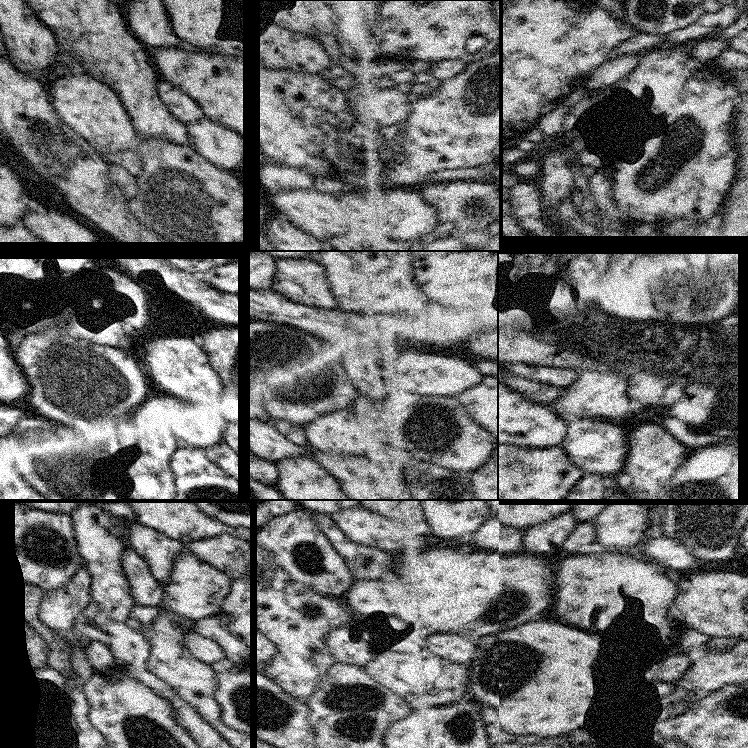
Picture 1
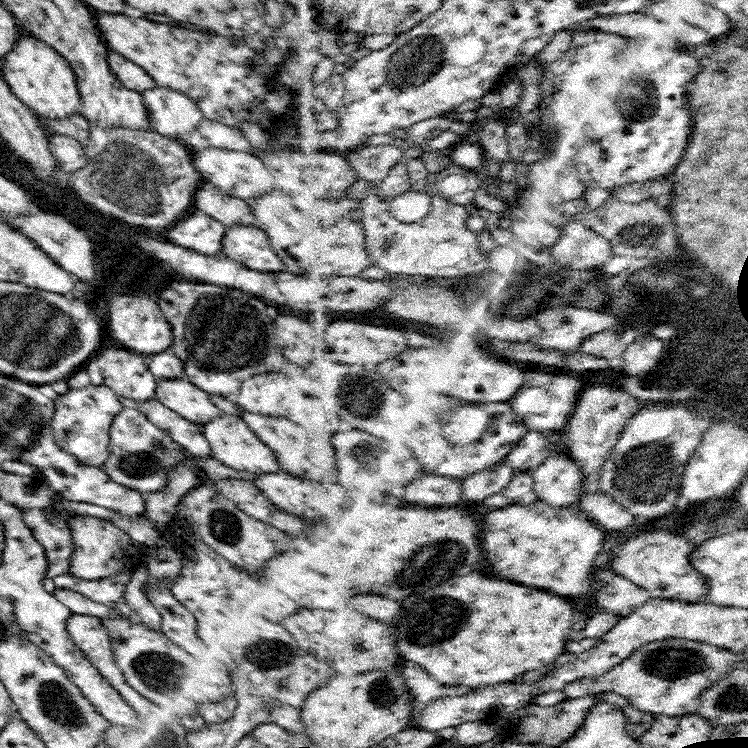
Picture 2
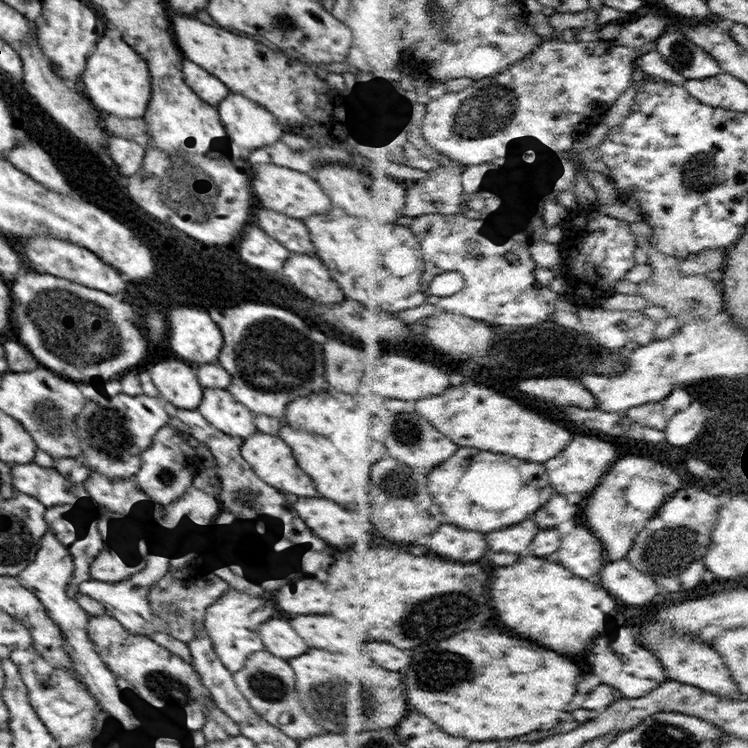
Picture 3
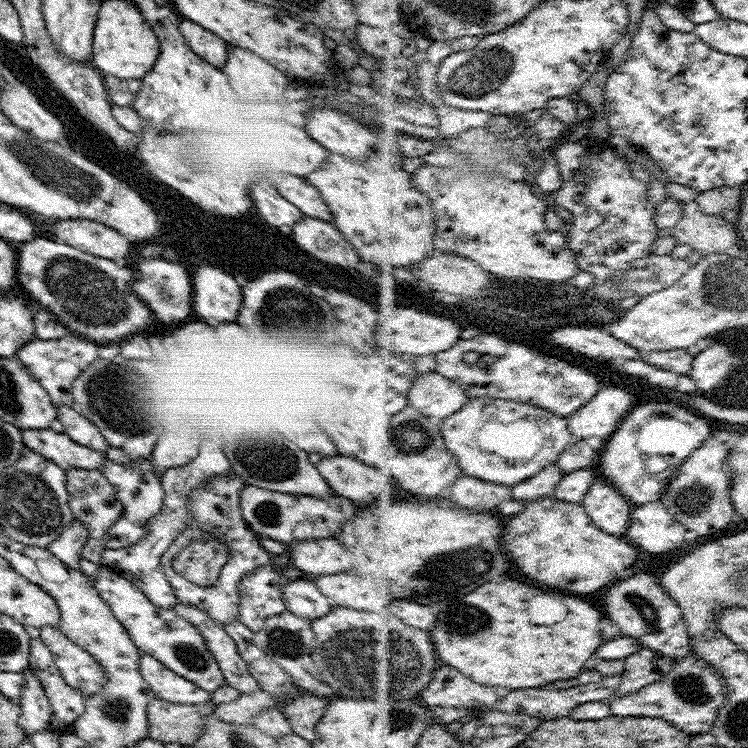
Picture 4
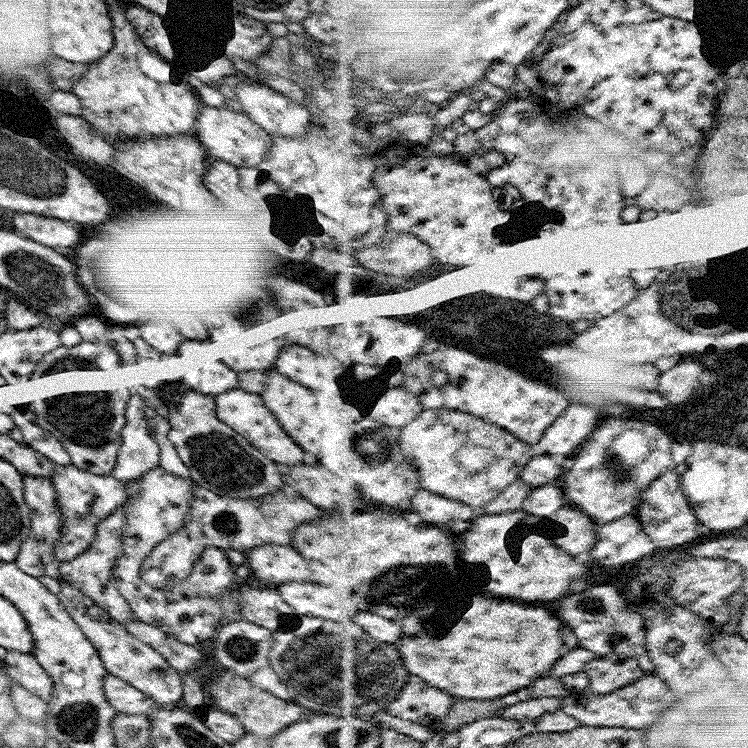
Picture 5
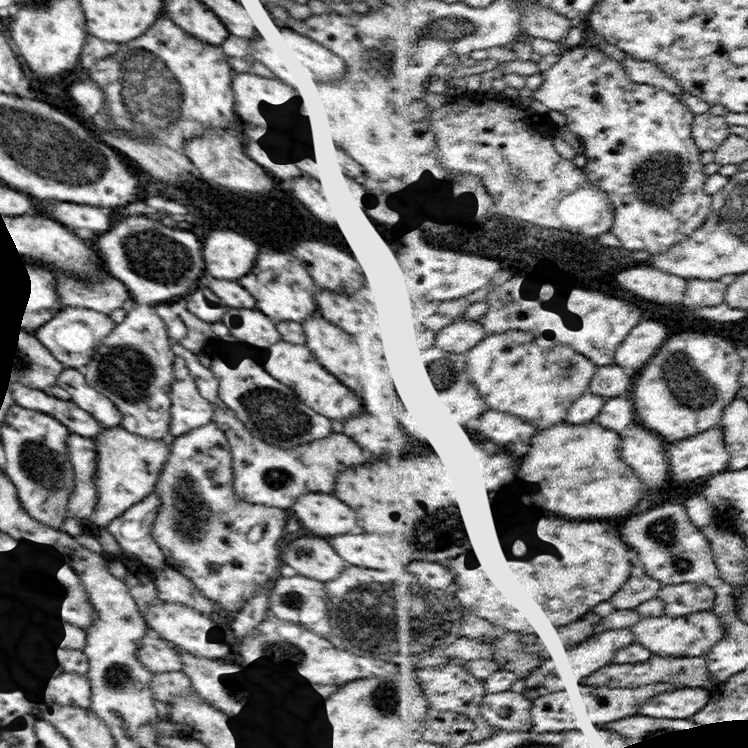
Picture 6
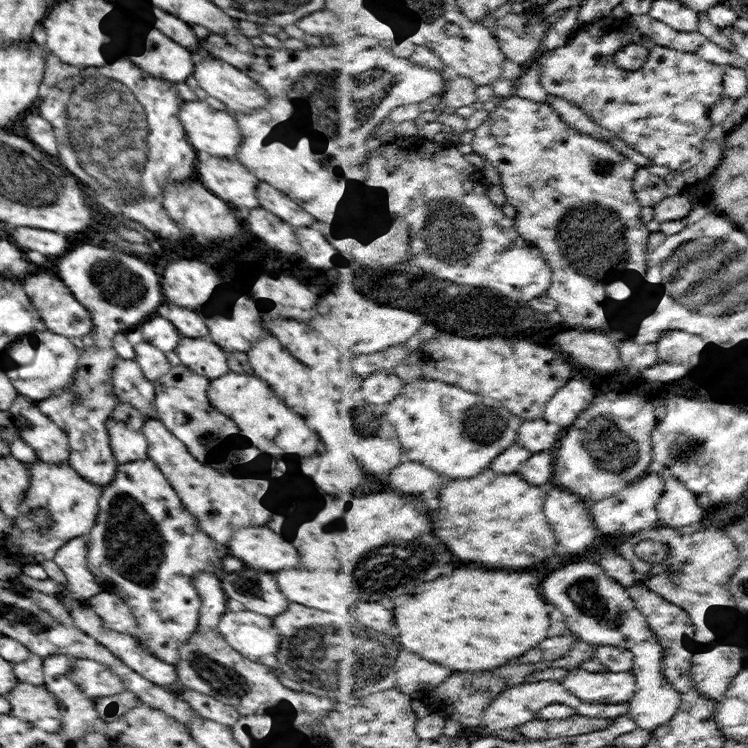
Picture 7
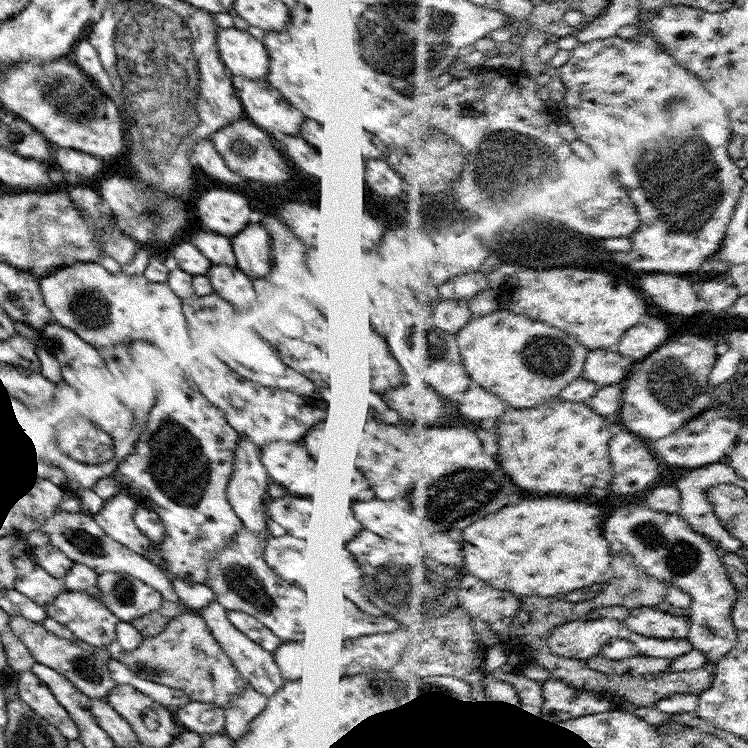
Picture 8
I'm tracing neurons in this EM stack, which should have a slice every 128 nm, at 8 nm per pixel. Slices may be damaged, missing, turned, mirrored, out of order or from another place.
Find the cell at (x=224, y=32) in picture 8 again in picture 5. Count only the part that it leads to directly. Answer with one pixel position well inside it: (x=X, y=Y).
(x=231, y=136)

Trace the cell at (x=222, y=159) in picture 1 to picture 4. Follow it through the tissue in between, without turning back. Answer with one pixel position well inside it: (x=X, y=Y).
(x=254, y=80)

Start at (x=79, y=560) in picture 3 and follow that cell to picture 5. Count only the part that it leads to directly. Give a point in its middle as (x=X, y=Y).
(x=36, y=556)

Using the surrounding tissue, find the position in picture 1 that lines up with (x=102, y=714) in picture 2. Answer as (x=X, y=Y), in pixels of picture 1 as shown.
(x=193, y=747)

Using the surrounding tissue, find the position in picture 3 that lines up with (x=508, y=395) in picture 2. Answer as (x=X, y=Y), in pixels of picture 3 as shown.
(x=540, y=459)

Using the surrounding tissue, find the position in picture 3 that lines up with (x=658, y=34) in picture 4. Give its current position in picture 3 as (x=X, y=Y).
(x=652, y=85)

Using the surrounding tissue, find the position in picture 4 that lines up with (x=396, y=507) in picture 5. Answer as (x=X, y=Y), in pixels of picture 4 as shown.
(x=432, y=490)

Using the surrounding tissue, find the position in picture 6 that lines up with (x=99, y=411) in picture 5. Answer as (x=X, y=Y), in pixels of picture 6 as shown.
(x=147, y=372)

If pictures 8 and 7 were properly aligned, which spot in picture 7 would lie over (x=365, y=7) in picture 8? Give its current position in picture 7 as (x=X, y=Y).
(x=286, y=72)

